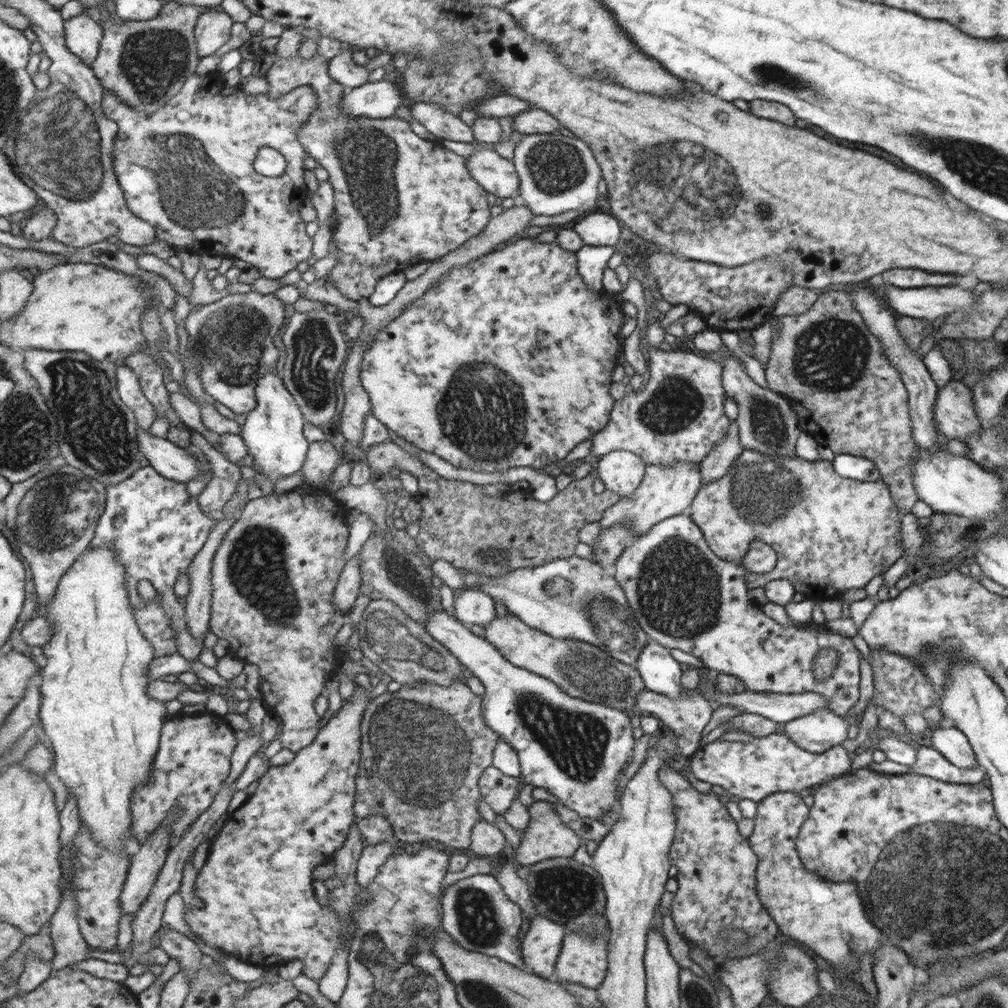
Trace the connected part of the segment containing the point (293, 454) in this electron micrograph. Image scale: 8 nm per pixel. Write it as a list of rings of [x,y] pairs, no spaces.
[[[275,370],[267,372],[256,388],[258,406],[246,416],[241,435],[248,450],[255,457],[257,473],[267,476],[274,482],[281,476],[289,476],[299,472],[306,462],[310,444],[305,438],[306,417],[299,408],[298,401],[286,387],[285,382],[277,376]]]

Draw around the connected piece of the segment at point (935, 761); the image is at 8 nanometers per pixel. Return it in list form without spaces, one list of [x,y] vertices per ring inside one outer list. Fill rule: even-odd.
[[[919,742],[915,750],[915,762],[909,766],[909,773],[951,784],[975,785],[983,778],[983,770],[977,764],[973,768],[957,768],[931,746]]]

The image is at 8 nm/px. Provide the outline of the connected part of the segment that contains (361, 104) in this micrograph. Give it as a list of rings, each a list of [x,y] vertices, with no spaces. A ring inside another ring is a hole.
[[[380,80],[348,89],[342,100],[342,112],[348,116],[386,119],[395,116],[399,106],[405,106],[405,98],[395,83]]]

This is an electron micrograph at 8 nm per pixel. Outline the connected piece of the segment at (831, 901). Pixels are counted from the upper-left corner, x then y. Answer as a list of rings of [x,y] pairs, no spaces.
[[[777,792],[763,797],[756,802],[755,816],[753,818],[753,829],[748,836],[751,849],[758,857],[757,866],[757,895],[761,900],[762,907],[766,908],[770,917],[777,925],[778,930],[789,938],[795,938],[808,946],[817,956],[823,960],[829,960],[827,964],[833,964],[839,972],[843,973],[843,978],[853,981],[853,976],[857,976],[858,957],[860,954],[869,954],[873,962],[874,952],[878,950],[883,935],[879,929],[869,919],[863,908],[863,902],[856,884],[851,881],[836,883],[818,877],[811,870],[807,870],[799,861],[798,852],[795,850],[795,839],[798,836],[799,827],[802,826],[809,809],[801,800],[798,794],[791,792]]]

